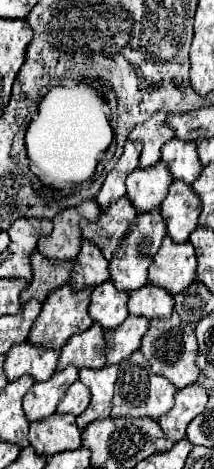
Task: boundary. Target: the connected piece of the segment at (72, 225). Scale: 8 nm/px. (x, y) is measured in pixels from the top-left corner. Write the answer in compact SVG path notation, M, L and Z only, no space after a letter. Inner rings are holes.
M94 199L58 211L58 215L52 219L54 229L50 235L40 237L38 251L46 257L60 259L60 261L76 259L80 251L80 237L82 237L78 223L82 217L88 221L96 221L98 215L100 215L100 205L96 205Z

